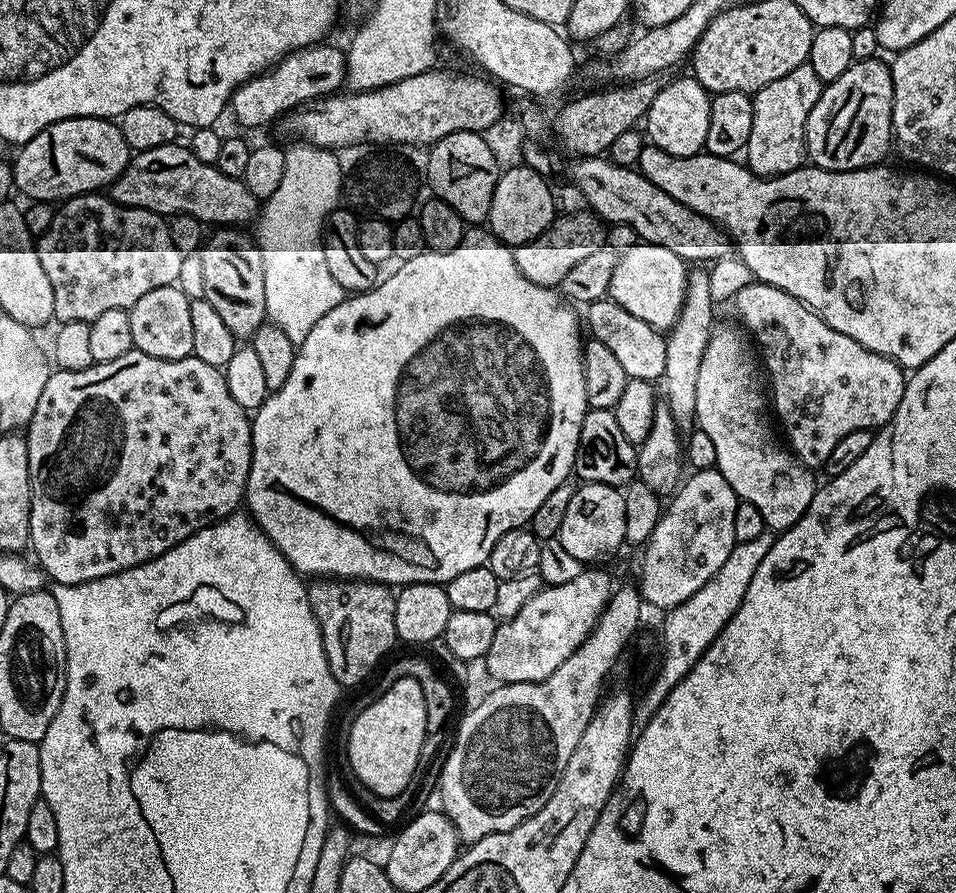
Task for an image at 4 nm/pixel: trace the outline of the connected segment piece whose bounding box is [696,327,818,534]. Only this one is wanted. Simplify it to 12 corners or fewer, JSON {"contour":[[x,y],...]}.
{"contour":[[717,327],[696,424],[716,471],[779,534],[806,514],[813,469],[776,441],[753,341]]}

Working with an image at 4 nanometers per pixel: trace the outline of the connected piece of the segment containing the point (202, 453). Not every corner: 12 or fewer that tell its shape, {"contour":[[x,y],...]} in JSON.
{"contour":[[53,371],[26,427],[35,563],[81,584],[231,516],[223,371]]}

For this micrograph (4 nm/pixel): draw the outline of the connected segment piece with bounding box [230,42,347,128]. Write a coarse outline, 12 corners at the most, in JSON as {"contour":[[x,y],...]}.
{"contour":[[299,48],[240,84],[230,112],[256,128],[339,91],[342,48]]}

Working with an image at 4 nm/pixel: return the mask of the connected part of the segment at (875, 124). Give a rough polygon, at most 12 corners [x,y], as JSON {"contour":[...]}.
{"contour":[[857,60],[804,127],[815,167],[853,172],[894,148],[892,69]]}

